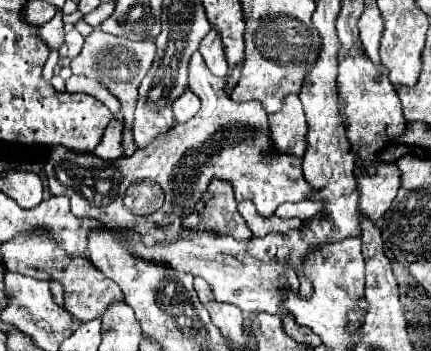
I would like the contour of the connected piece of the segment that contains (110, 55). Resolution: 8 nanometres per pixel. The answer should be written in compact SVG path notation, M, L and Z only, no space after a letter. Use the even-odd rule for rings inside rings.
M97 27L85 39L83 49L85 51L81 51L77 55L77 59L71 61L71 67L73 67L73 71L79 71L87 77L101 81L121 101L121 109L123 109L123 117L125 117L125 121L123 121L125 123L123 149L125 149L125 155L129 157L129 155L135 153L131 127L133 127L133 111L135 111L135 103L137 103L137 89L139 89L139 81L151 69L151 63L153 63L153 57L155 57L155 43L153 41L129 41L129 39L123 39L123 37L107 35ZM95 59L99 59L99 61L95 61ZM75 63L79 63L79 65L75 65Z

